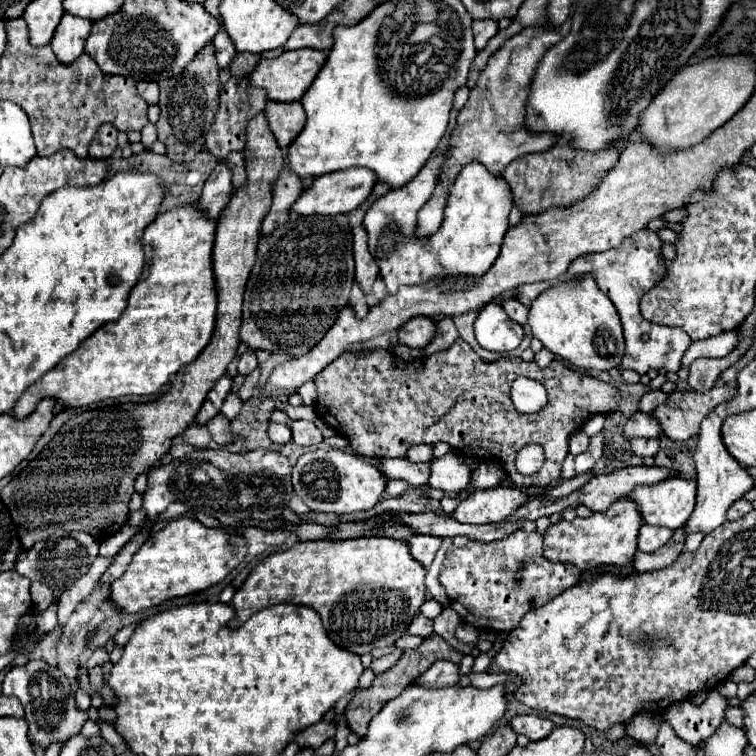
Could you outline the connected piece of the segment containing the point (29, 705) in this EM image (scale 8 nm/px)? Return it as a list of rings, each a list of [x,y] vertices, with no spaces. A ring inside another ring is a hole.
[[[31,660],[25,666],[15,666],[7,672],[3,682],[5,696],[17,696],[25,708],[25,720],[29,724],[29,740],[33,746],[47,750],[55,742],[65,742],[69,736],[79,734],[83,724],[89,720],[87,712],[81,712],[75,706],[75,694],[69,688],[69,678],[55,666],[49,666],[41,660]],[[39,686],[39,698],[33,698],[29,688]]]

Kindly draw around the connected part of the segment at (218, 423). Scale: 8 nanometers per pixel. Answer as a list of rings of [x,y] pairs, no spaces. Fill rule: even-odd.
[[[217,414],[209,424],[207,424],[207,430],[211,432],[211,438],[217,442],[217,444],[233,444],[239,436],[231,432],[231,426],[227,422],[227,418],[223,414]]]

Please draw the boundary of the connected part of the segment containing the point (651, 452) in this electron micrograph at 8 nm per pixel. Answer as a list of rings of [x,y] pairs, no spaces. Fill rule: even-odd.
[[[633,438],[631,440],[631,448],[637,456],[645,458],[645,456],[655,456],[659,450],[659,440],[657,438]]]

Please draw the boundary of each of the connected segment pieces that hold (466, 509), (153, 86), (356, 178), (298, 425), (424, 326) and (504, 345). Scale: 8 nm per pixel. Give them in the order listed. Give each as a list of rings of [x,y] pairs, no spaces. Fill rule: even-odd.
[[[489,488],[489,490],[475,490],[469,498],[465,498],[453,512],[457,522],[465,524],[495,524],[503,522],[513,514],[525,500],[529,498],[527,492],[519,492],[515,488]]]
[[[141,80],[141,82],[137,82],[137,92],[147,104],[157,104],[157,100],[159,100],[159,86],[157,86],[157,82]]]
[[[349,168],[349,170],[337,170],[333,174],[325,174],[321,178],[315,178],[313,188],[305,190],[299,200],[293,204],[291,210],[299,212],[299,214],[323,214],[323,216],[335,216],[335,214],[349,214],[351,210],[355,210],[359,204],[363,204],[373,186],[377,184],[377,178],[373,178],[373,170],[365,170],[365,168]]]
[[[305,420],[291,422],[291,432],[293,432],[293,440],[299,446],[317,446],[323,442],[323,434],[313,422],[305,422]]]
[[[425,316],[413,318],[409,324],[399,328],[399,344],[409,348],[425,348],[435,334],[435,322]]]
[[[487,304],[481,308],[475,320],[475,340],[481,348],[491,352],[515,350],[525,336],[523,326],[513,322],[505,310],[497,304]]]

